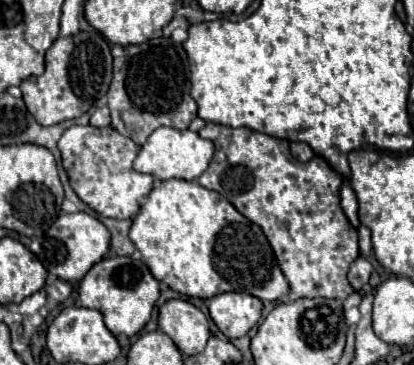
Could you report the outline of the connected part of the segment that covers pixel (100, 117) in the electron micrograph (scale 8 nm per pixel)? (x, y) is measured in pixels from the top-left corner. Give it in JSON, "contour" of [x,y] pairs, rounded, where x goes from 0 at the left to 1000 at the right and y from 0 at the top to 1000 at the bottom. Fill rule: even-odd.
{"contour":[[[249,288],[249,293],[234,293],[229,310],[220,315],[220,342],[225,348],[258,348],[268,337],[268,321],[263,321],[263,293]]]}

